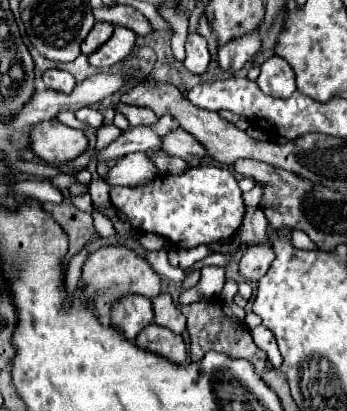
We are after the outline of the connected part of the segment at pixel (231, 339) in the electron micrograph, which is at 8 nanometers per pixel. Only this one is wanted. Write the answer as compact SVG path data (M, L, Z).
M219 297L213 299L201 299L197 303L185 305L181 307L181 313L187 317L187 331L189 331L189 353L191 353L191 361L201 361L205 357L207 351L219 351L225 353L229 357L237 357L237 359L247 359L249 363L253 363L255 371L261 375L267 363L265 353L253 343L251 333L247 329L245 323L237 321L237 319L229 319L223 313L223 303Z

